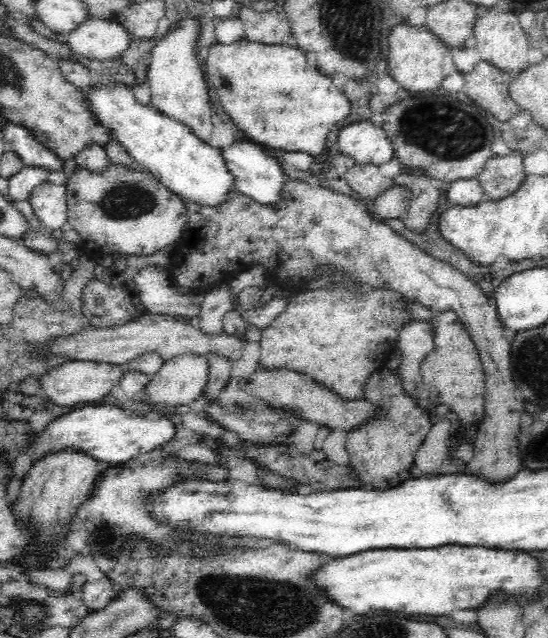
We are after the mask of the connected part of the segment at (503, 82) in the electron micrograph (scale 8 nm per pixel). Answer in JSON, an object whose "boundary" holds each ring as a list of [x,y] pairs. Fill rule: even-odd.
{"boundary":[[[479,59],[472,72],[461,73],[464,89],[468,98],[490,113],[495,121],[511,122],[519,111],[519,106],[509,95],[510,82],[513,80],[508,72],[488,60]]]}

